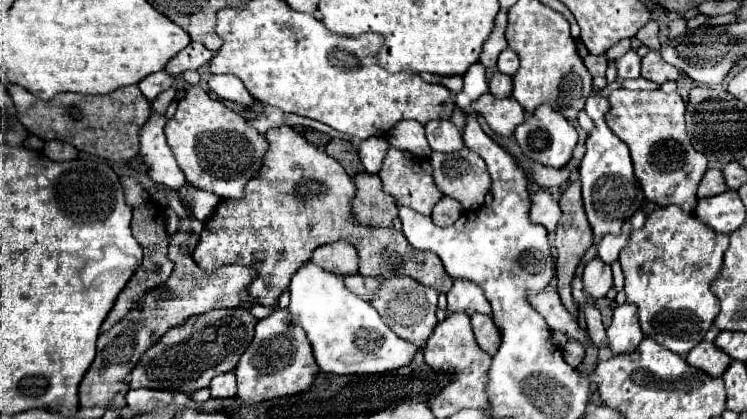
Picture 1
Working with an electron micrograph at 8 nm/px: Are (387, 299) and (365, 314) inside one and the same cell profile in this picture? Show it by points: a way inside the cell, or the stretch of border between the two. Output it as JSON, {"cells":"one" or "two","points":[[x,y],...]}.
{"cells":"two","points":[[369,300],[379,313],[381,320],[395,334],[405,338],[406,341],[413,342],[414,345],[422,347]]}

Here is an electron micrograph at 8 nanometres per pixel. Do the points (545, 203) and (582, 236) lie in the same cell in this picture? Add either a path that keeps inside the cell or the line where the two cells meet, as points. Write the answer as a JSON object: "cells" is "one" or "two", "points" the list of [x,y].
{"cells":"two","points":[[552,238],[555,233],[558,221],[561,219],[562,216],[557,196]]}

